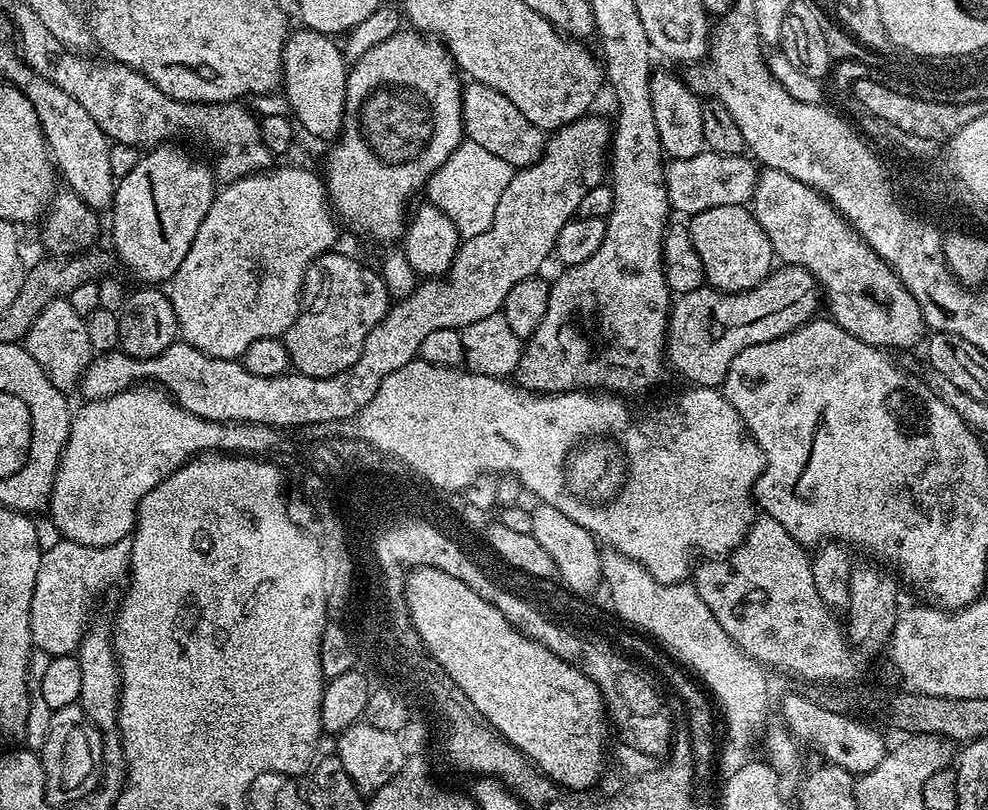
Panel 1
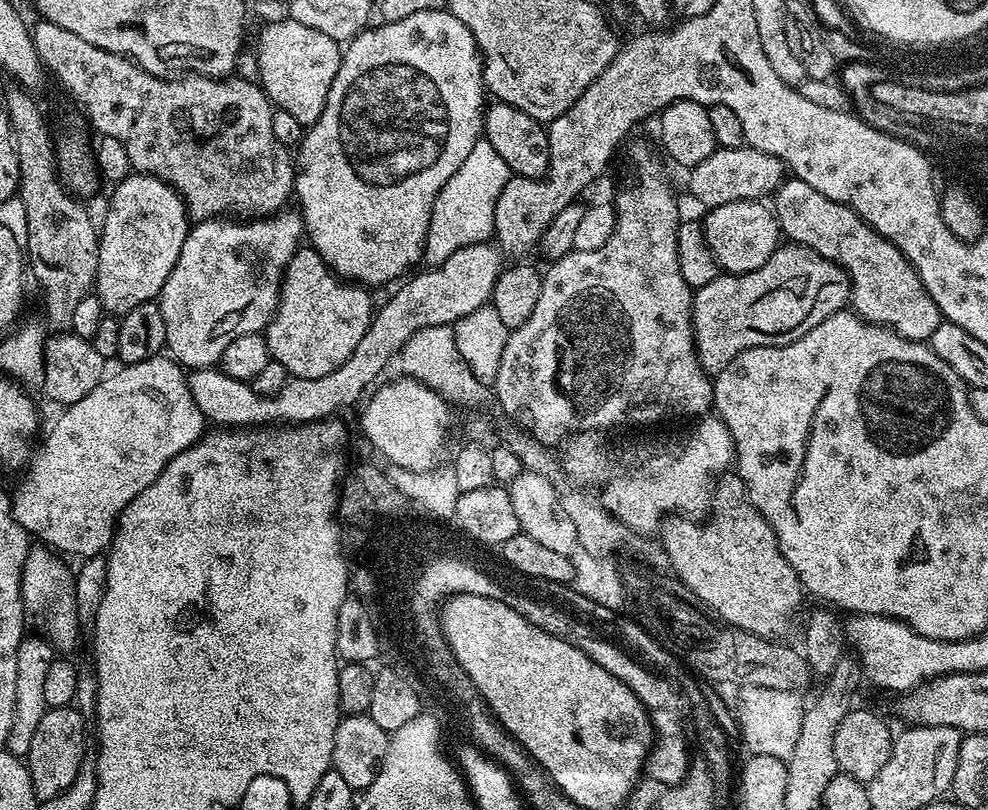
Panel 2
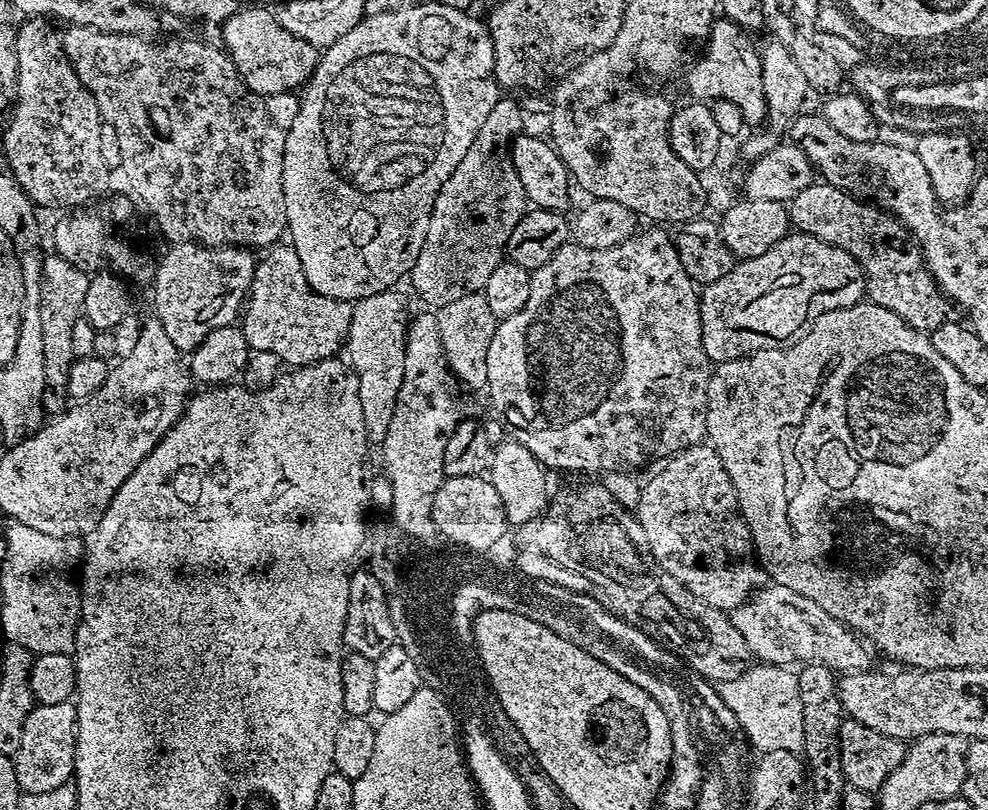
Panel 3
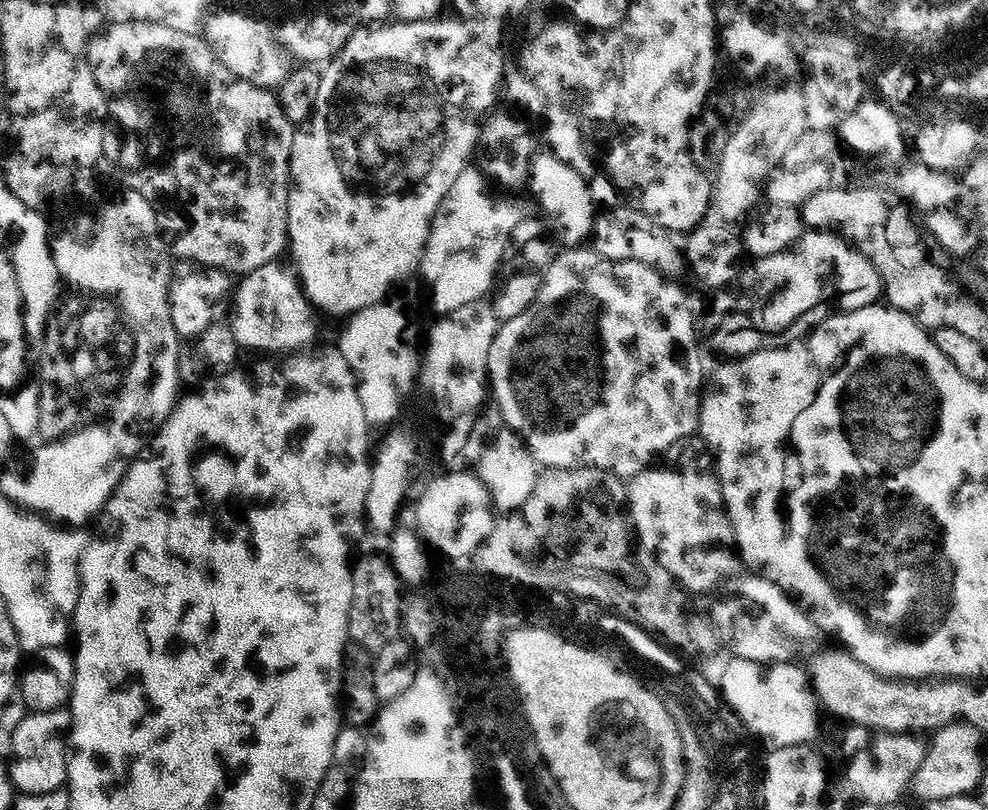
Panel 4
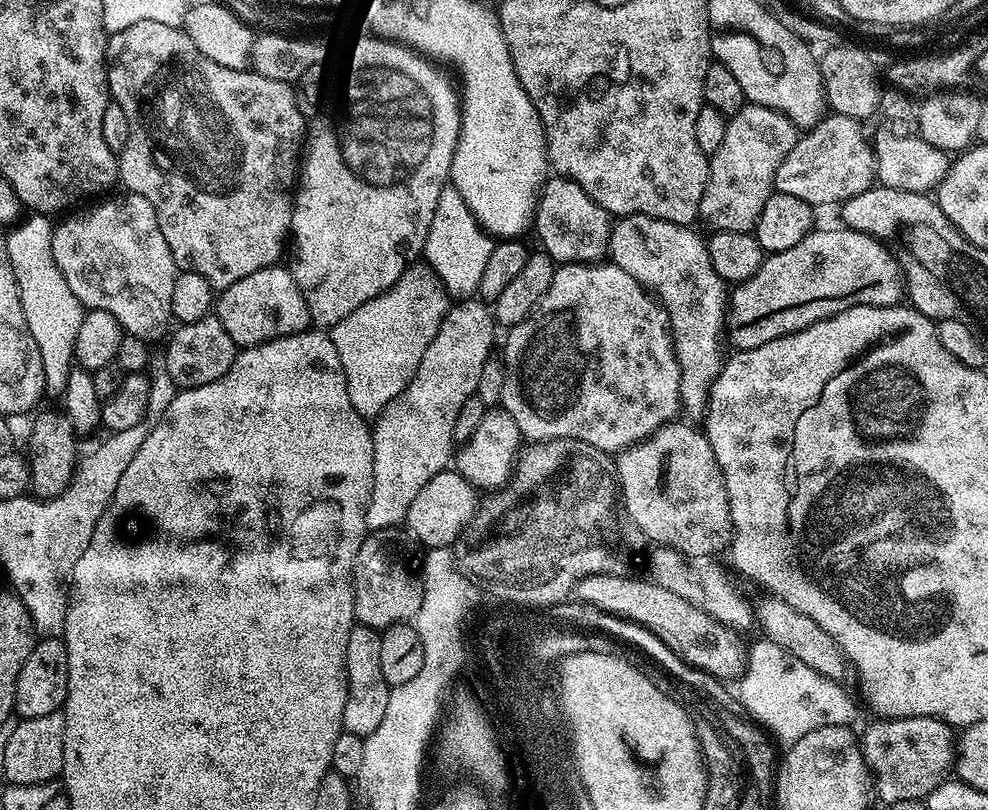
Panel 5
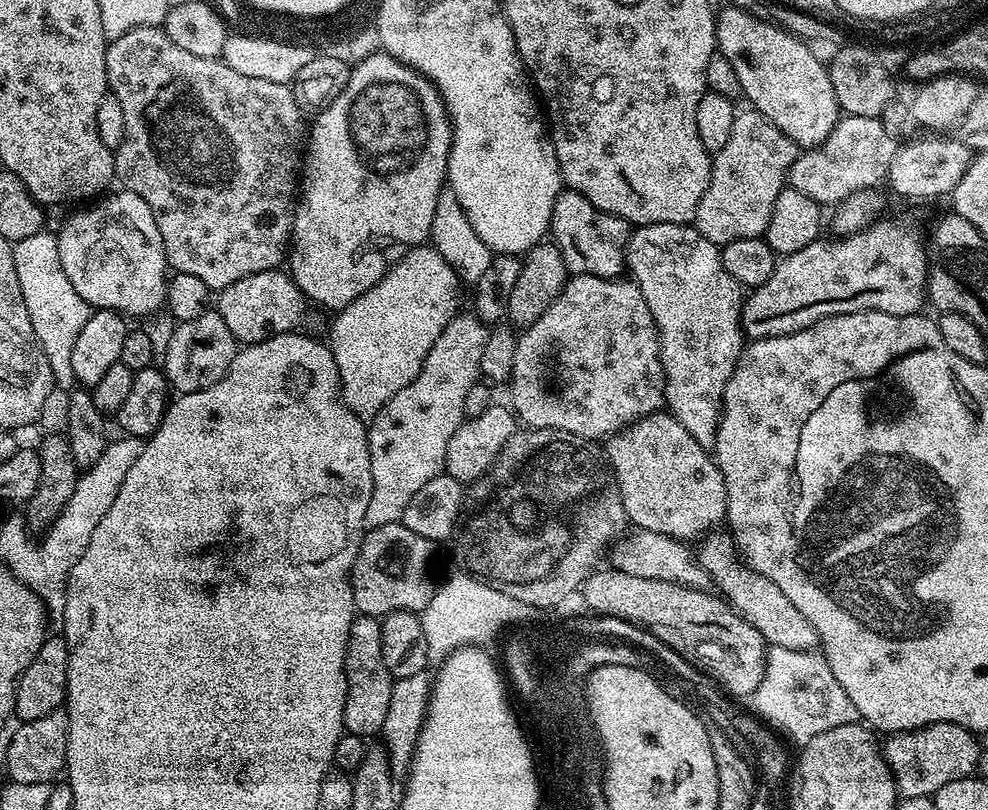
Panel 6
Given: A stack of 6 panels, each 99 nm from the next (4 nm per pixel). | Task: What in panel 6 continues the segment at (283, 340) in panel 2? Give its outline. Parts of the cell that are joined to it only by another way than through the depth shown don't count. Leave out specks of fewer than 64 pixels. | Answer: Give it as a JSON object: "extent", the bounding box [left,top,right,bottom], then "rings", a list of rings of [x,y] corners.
{"extent":[214,270,305,346],"rings":[[[284,270],[250,274],[230,286],[219,289],[214,300],[215,311],[220,313],[222,322],[230,329],[230,334],[244,346],[266,342],[266,338],[281,336],[287,332],[297,331],[301,327],[300,319],[304,316],[305,296],[300,287]]]}

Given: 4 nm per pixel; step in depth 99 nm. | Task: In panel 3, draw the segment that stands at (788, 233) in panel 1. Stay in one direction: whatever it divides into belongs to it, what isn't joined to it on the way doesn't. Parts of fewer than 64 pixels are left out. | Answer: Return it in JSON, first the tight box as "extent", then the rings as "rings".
{"extent":[787,182,954,334],"rings":[[[827,182],[806,186],[787,205],[788,219],[795,231],[846,250],[863,266],[866,296],[871,303],[894,310],[898,318],[925,334],[938,330],[953,315],[954,305],[937,286],[919,244],[892,213]]]}

